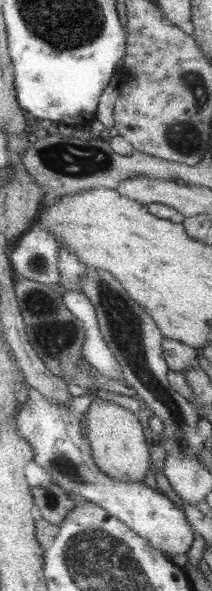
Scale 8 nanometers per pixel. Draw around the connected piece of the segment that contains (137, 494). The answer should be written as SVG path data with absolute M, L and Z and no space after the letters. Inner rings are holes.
M32 390L26 404L18 408L17 424L20 439L34 445L34 461L53 477L54 483L68 488L73 494L94 502L109 515L120 519L141 538L147 539L156 549L170 555L189 551L196 533L180 510L164 493L142 481L116 480L106 475L94 463L88 435L82 432L82 416L88 412L96 398L90 393L76 397L66 404L50 404L42 394Z

